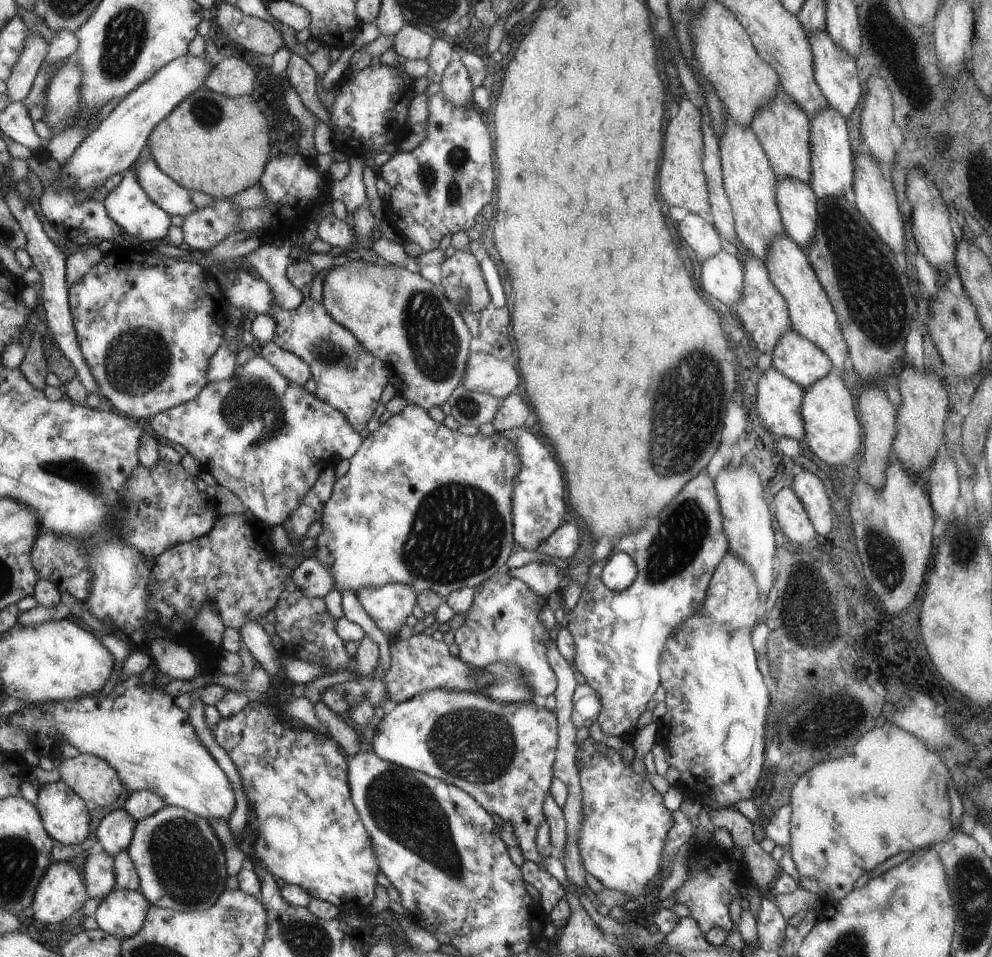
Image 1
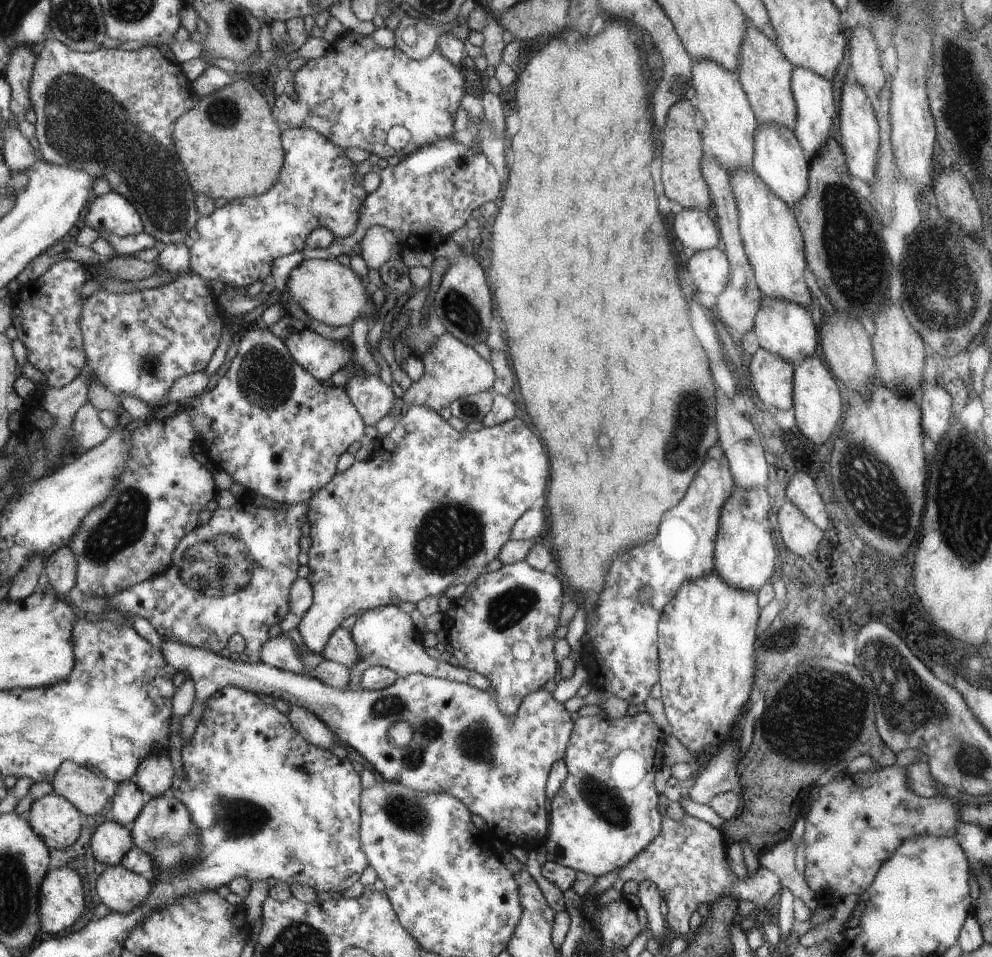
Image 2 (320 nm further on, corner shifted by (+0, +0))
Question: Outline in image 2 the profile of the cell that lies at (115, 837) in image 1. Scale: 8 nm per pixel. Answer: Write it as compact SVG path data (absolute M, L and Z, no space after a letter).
M133 779L118 784L111 798L113 801L113 820L131 827L139 813L152 798Z

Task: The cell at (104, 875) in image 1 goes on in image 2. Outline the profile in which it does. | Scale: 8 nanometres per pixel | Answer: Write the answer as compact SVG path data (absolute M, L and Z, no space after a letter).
M111 818L97 829L91 846L94 848L96 860L110 867L118 865L136 844L132 837L131 827Z

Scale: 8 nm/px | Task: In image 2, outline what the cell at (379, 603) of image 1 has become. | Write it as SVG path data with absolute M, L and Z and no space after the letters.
M385 605L364 611L351 628L352 641L358 648L360 658L349 667L348 688L357 689L362 672L373 665L391 669L398 677L419 673L430 677L457 681L490 692L490 682L481 674L459 666L452 666L447 661L429 657L421 645L422 633L413 626L409 613L399 610L398 605Z

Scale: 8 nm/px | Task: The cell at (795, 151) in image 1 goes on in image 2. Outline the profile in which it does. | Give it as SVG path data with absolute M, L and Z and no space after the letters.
M745 18L745 42L739 52L738 80L746 91L750 107L754 111L758 125L767 123L791 129L797 120L796 102L791 88L794 65L783 56L782 51L771 38L766 37L753 23Z

